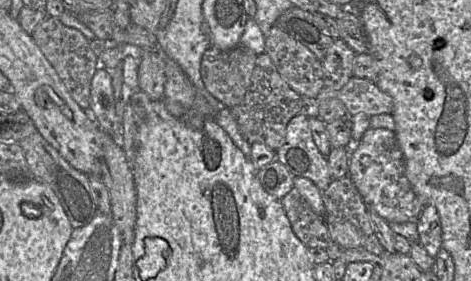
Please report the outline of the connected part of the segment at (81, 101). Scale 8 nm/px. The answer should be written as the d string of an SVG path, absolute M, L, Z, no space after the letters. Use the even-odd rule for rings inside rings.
M46 17L34 30L32 37L53 66L71 97L95 121L90 108L91 82L100 67L99 58L91 48L90 41L77 29L67 27L57 18Z

